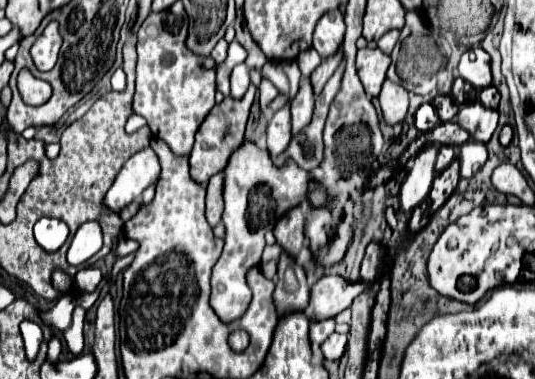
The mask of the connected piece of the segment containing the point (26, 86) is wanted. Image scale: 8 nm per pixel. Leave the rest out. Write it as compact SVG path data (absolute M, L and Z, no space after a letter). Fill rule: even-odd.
M23 69L17 77L17 87L27 105L43 105L52 95L52 87L44 80L33 77L27 69ZM40 90L40 95L35 95Z

